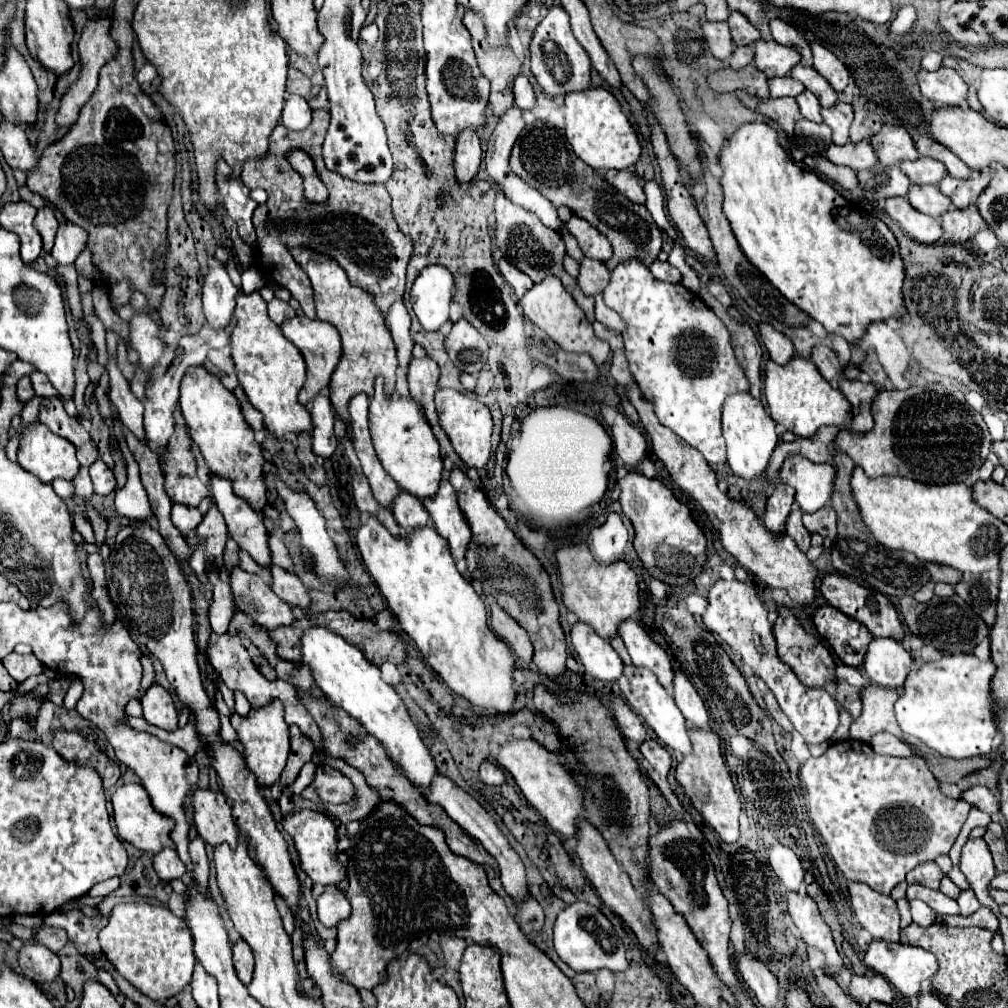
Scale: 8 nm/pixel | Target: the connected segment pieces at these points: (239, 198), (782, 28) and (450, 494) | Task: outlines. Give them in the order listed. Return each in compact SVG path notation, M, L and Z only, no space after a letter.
M217 159L215 183L217 183L219 199L221 199L227 215L239 227L241 239L247 245L255 245L255 231L253 231L251 215L253 215L257 203L253 199L249 199L249 189L241 183L241 179L233 177L231 167L223 159Z
M781 19L769 21L769 27L771 27L773 41L797 49L797 53L803 57L801 61L803 61L805 65L811 65L811 49L809 49L809 43L805 41L805 37L803 37L797 29L793 29L791 25L787 25L787 23L781 21Z
M443 479L441 491L437 493L437 497L427 497L423 501L423 505L429 511L437 533L449 541L453 559L455 561L463 559L467 543L471 539L471 531L469 531L469 525L465 523L465 517L461 515L461 509L457 505L453 485L447 479Z

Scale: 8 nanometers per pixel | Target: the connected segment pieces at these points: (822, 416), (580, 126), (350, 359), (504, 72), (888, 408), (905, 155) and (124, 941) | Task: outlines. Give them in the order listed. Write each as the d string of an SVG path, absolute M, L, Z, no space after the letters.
M767 323L759 325L759 331L771 359L777 363L775 365L773 361L767 361L765 365L765 397L771 419L781 429L791 431L797 437L813 437L819 431L819 427L825 425L835 425L851 431L851 407L845 395L839 389L831 387L825 379L821 379L821 373L817 371L817 367L813 367L811 361L795 357L795 347L783 333L775 331Z
M589 87L581 93L565 95L565 137L575 155L593 169L627 169L641 155L637 135L623 115L619 101L603 87Z
M293 247L293 249L289 249L289 253L295 257L295 261L303 267L303 271L311 279L311 285L315 291L317 319L335 325L335 329L341 335L343 353L333 371L329 389L331 389L333 409L345 419L349 399L357 393L365 393L371 397L373 381L377 375L385 377L385 387L389 387L389 391L395 389L397 355L395 355L393 337L383 321L381 309L377 309L377 305L375 305L375 297L369 291L353 285L347 277L347 273L339 267L339 263L335 259L321 255L317 251L305 249L305 247Z
M465 11L463 25L471 33L477 65L483 77L487 77L491 83L489 111L495 119L501 119L505 111L513 107L513 79L519 75L521 63L513 55L511 47L493 49L485 43L485 29L481 17L473 15L473 11Z
M911 387L907 391L879 391L871 413L875 419L871 431L839 431L829 443L831 451L843 451L871 479L887 475L899 475L923 483L959 479L981 467L991 449L991 437L981 413L973 411L965 403L961 391L937 393L923 387Z
M883 125L883 129L871 139L871 145L879 157L879 163L885 167L895 167L901 165L901 161L919 159L911 135L897 125Z
M149 903L115 905L109 923L99 931L99 943L105 957L133 987L161 1003L177 995L191 981L197 963L193 959L193 939L189 939L185 921L169 909Z

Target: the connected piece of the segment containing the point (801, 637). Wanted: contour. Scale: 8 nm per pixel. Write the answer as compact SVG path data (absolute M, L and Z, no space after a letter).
M783 607L779 609L779 619L773 627L773 633L775 633L775 639L777 639L777 653L781 657L783 663L787 663L793 673L799 677L799 681L811 689L815 687L827 687L829 683L837 683L837 673L835 673L835 661L829 653L829 649L821 643L821 639L817 635L809 635L801 625L799 621L795 619L795 615Z

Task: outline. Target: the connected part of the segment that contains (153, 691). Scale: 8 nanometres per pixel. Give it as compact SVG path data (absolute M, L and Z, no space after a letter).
M151 685L141 699L143 717L165 731L177 729L177 705L161 685Z

